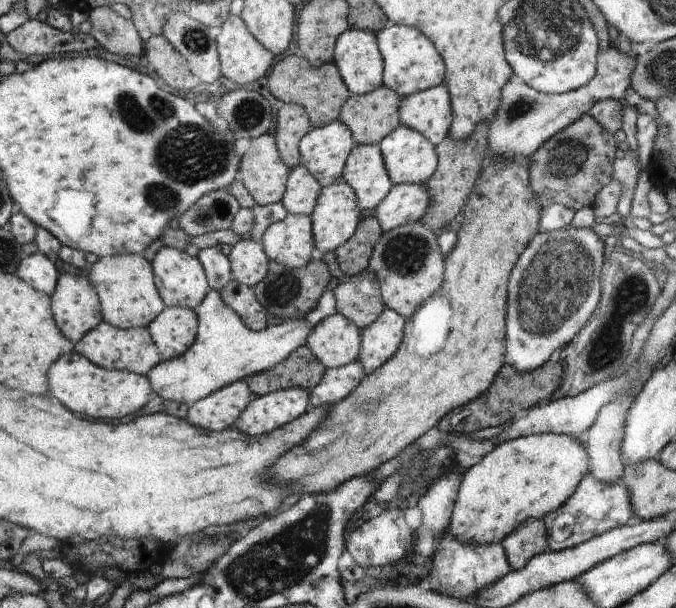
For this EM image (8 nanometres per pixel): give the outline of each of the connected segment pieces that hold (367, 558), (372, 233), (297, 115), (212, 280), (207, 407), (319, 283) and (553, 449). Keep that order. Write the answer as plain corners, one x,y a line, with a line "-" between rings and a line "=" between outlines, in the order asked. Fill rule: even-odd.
402,508
386,509
379,516
364,522
358,530
354,530
345,548
358,566
386,568
394,566
406,556
408,548
414,546
412,538
414,538
414,532
404,519
404,510
=
376,217
360,219
356,232
335,250
336,262
346,276
354,276
368,269
374,245
380,240
383,230
=
284,103
276,122
274,135
280,158
288,168
294,168
301,162
300,139
311,129
309,113
300,105
=
220,247
204,248
196,257
204,267
210,289
220,292
233,279
230,261
222,253
=
246,380
233,382
201,398
189,407
188,423
201,429
222,432
234,426
254,394
=
311,260
304,268
296,270
289,270
286,266
269,261
264,280
253,286
253,291
273,321
300,320
316,308
329,280
329,268
322,260
=
538,433
499,443
485,454
478,464
462,473
462,480
451,514
447,533
462,544
501,543
516,527
528,518
544,518
558,510
574,494
584,475
588,473
589,456
580,440
572,435

